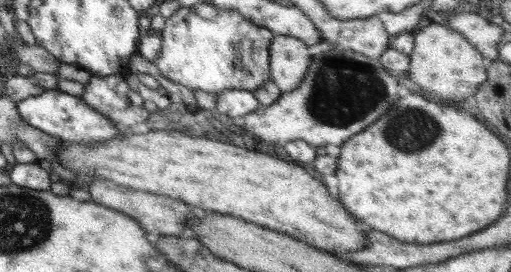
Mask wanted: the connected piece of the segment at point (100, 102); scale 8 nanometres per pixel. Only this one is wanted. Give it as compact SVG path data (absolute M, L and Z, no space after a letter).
M120 74L106 77L92 75L80 98L126 129L138 122L145 122L149 115L144 107L145 101L128 87Z

